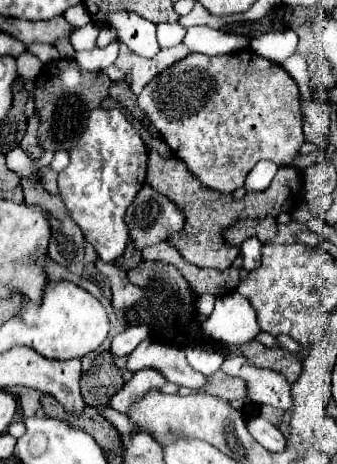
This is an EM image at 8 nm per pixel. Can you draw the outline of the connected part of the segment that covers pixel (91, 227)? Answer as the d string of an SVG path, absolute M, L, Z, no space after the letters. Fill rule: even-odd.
M95 109L89 113L89 125L69 155L69 165L59 173L61 197L97 255L105 263L115 261L129 241L125 211L145 183L147 149L137 129L119 109Z

